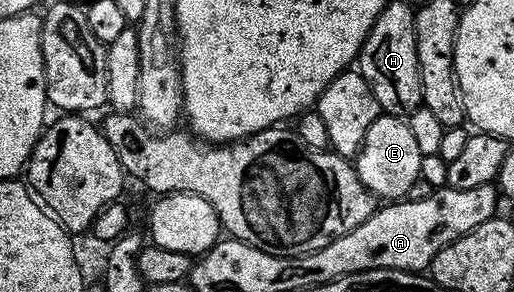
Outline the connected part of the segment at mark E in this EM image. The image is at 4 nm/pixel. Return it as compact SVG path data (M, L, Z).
M383 114L371 125L369 132L365 132L365 140L353 159L355 175L366 190L370 190L380 199L399 200L407 195L413 180L420 177L423 156L406 121L394 114Z

